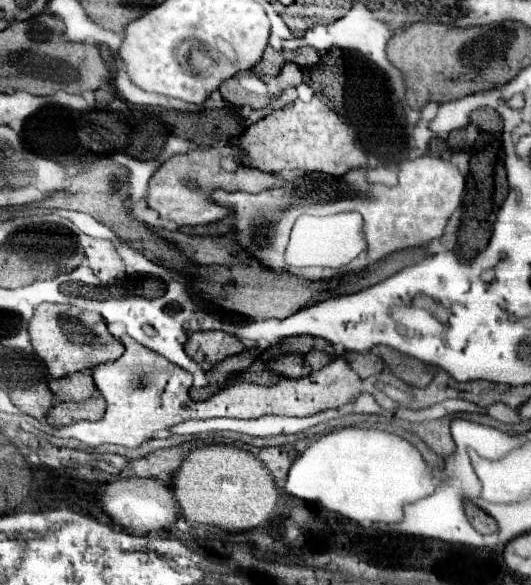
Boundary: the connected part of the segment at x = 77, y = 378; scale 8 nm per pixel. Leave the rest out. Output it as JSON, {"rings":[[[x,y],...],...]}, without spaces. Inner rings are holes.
{"rings":[[[76,372],[60,380],[50,380],[50,390],[60,402],[66,402],[66,400],[84,402],[96,392],[96,384],[90,372]]]}

